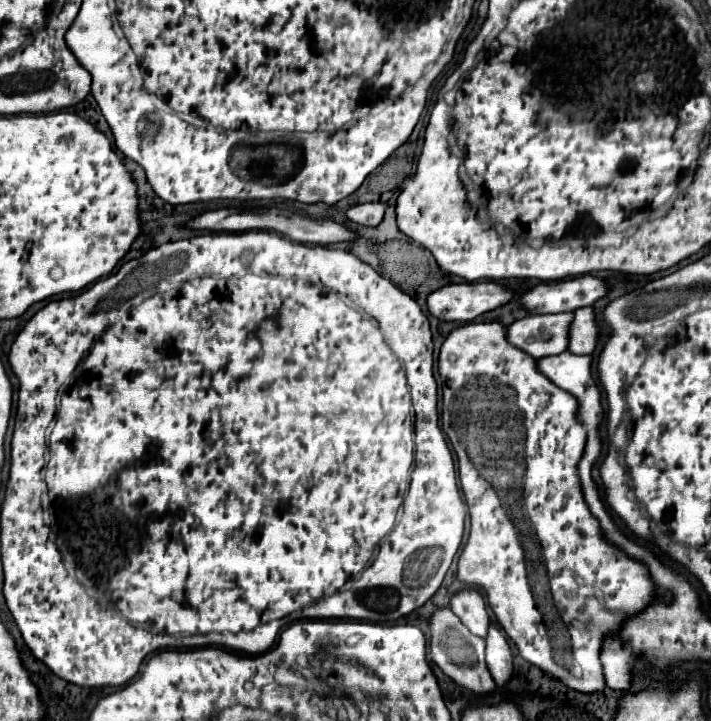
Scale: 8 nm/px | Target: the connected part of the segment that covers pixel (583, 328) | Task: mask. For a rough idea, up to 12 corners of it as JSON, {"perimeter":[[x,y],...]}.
{"perimeter":[[574,310],[572,354],[592,354],[598,338],[594,310]]}

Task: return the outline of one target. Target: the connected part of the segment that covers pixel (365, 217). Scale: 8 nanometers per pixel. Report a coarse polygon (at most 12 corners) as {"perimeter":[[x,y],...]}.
{"perimeter":[[384,202],[352,206],[346,216],[362,226],[378,226]]}

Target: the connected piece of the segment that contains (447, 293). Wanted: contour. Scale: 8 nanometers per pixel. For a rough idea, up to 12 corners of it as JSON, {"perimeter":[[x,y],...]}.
{"perimeter":[[494,282],[448,284],[426,300],[444,322],[472,322],[512,294]]}

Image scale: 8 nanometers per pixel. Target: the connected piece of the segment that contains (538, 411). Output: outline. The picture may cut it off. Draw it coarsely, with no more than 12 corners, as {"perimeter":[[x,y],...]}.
{"perimeter":[[464,324],[442,428],[472,520],[458,578],[524,660],[602,692],[646,608],[576,464],[576,398]]}

